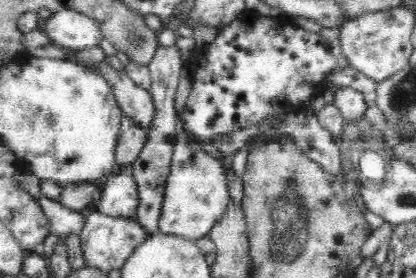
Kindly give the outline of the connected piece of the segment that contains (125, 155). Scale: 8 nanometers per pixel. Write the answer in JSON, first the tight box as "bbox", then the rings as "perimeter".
{"bbox":[116,115,147,167],"perimeter":[[[127,115],[122,116],[120,135],[116,146],[119,166],[128,167],[139,156],[147,138],[147,130]]]}

